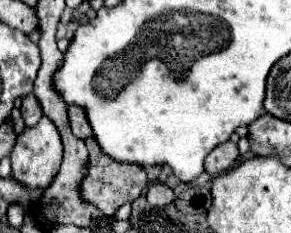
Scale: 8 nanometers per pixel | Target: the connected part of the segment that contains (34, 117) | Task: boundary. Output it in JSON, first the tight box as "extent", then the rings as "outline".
{"extent":[20,93,42,127],"outline":[[[30,93],[28,97],[22,99],[22,107],[20,107],[20,111],[22,111],[22,119],[24,119],[26,127],[34,127],[34,125],[40,121],[40,117],[42,117],[40,103],[36,103],[36,97],[34,97],[32,93]]]}

